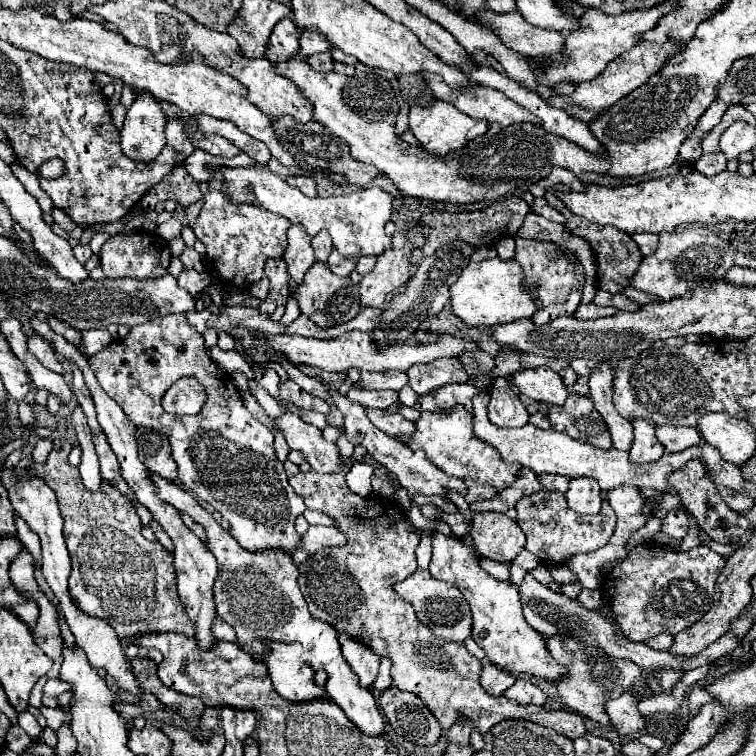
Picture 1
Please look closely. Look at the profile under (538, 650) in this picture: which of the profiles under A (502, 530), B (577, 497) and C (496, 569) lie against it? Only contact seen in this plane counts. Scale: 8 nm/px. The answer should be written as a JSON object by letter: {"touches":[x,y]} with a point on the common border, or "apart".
{"A":{"touches":[474,548]},"B":"apart","C":{"touches":[488,572]}}

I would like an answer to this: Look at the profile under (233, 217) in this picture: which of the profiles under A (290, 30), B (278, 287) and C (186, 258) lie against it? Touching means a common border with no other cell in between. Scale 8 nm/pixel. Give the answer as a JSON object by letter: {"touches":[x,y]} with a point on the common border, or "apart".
{"A":"apart","B":{"touches":[267,260]},"C":{"touches":[205,263]}}

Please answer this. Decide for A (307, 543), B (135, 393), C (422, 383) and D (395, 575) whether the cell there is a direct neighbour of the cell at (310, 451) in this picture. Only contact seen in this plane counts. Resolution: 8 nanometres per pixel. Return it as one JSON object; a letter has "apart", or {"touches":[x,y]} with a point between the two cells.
{"A":"apart","B":{"touches":[253,416]},"C":"apart","D":{"touches":[329,472]}}

